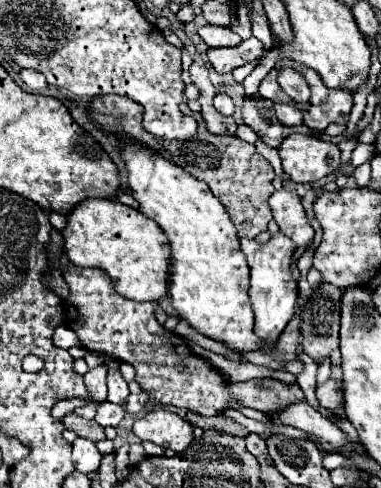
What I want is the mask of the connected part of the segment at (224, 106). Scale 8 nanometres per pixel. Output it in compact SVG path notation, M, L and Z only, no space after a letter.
M216 94L214 96L214 108L222 114L222 116L232 116L234 114L234 102L228 94Z

